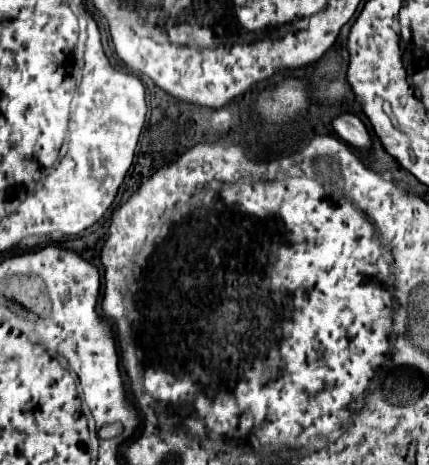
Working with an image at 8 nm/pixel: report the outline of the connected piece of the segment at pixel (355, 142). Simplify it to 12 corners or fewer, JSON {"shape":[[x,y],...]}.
{"shape":[[341,114],[333,128],[353,148],[371,150],[357,116]]}

